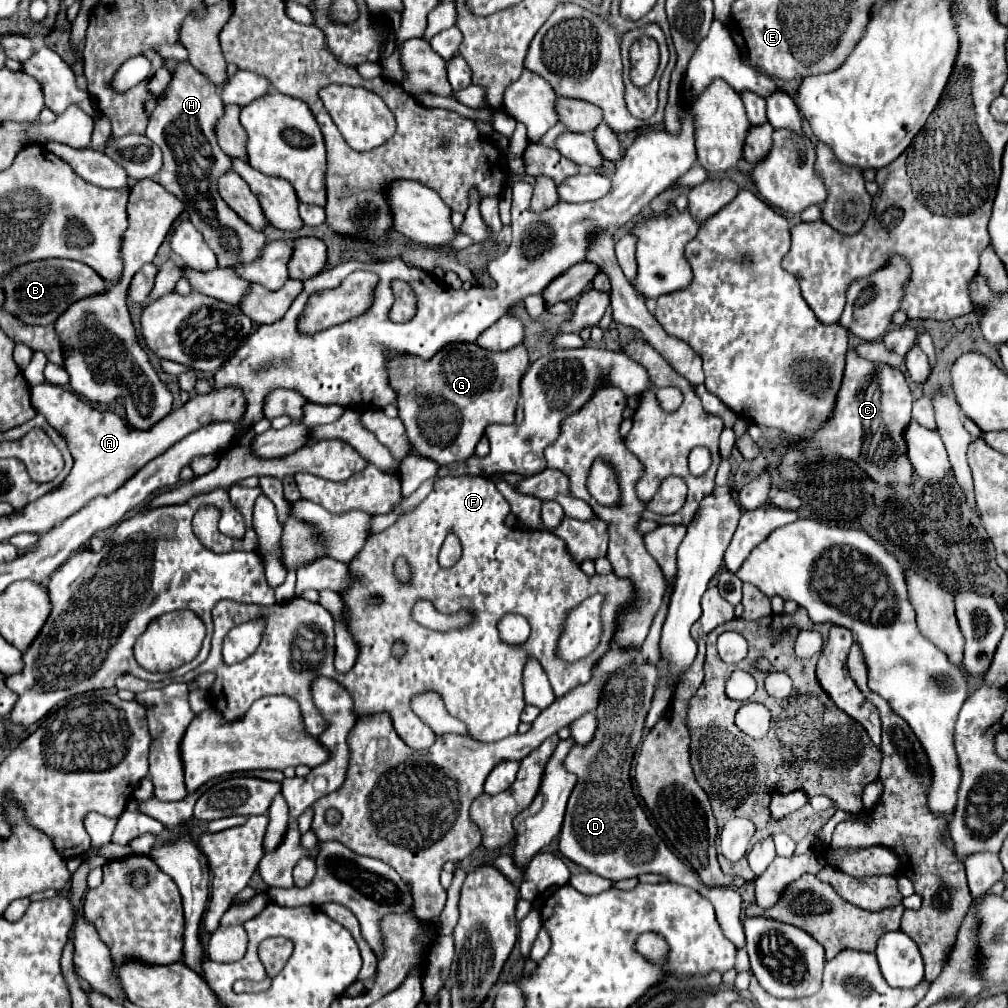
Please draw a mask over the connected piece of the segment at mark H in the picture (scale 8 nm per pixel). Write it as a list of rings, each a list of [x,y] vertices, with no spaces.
[[[189,61],[177,65],[173,79],[161,95],[147,127],[147,137],[163,149],[163,167],[153,177],[159,185],[183,199],[195,229],[201,231],[207,245],[215,251],[219,267],[233,267],[255,261],[267,245],[265,233],[245,223],[219,195],[217,179],[233,169],[231,159],[217,145],[215,125],[223,117],[219,89],[191,67]]]

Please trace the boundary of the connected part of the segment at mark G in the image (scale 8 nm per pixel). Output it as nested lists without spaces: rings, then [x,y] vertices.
[[[461,345],[459,347],[445,347],[429,361],[423,359],[395,359],[391,363],[391,385],[399,391],[399,419],[405,425],[407,439],[411,443],[411,455],[431,459],[439,465],[457,461],[455,455],[461,459],[469,459],[475,451],[475,445],[483,437],[483,431],[491,423],[513,423],[515,421],[515,407],[519,399],[519,383],[523,373],[527,371],[529,357],[523,345],[517,345],[503,353],[483,351],[479,345]]]

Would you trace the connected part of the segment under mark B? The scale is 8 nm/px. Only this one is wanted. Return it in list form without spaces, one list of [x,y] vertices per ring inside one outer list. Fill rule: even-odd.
[[[47,259],[17,267],[5,279],[5,303],[3,309],[11,311],[27,325],[49,325],[73,303],[103,293],[105,281],[89,267],[71,259]]]

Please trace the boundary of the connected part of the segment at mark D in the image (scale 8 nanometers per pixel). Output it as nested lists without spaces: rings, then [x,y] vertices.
[[[633,661],[629,667],[609,673],[597,705],[595,737],[585,747],[575,743],[565,759],[565,767],[579,779],[567,803],[567,813],[559,835],[559,851],[573,863],[605,879],[611,879],[613,883],[637,877],[641,873],[659,873],[679,885],[695,887],[705,899],[713,903],[717,921],[725,937],[733,941],[737,949],[741,949],[745,947],[745,933],[741,925],[739,891],[733,887],[703,885],[699,875],[695,871],[689,871],[685,863],[663,843],[633,793],[633,755],[639,741],[643,739],[645,717],[653,701],[657,679],[657,665],[643,661]]]

